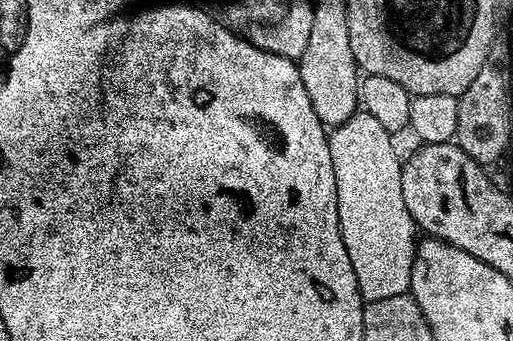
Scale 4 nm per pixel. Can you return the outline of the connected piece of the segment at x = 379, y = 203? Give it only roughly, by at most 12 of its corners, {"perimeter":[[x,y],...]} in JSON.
{"perimeter":[[362,108],[328,135],[365,302],[412,289],[418,227],[394,135]]}

